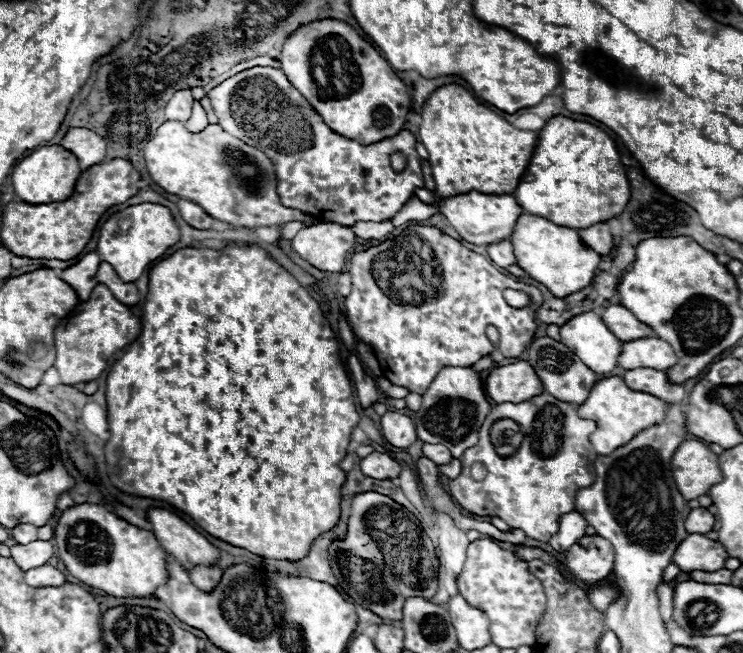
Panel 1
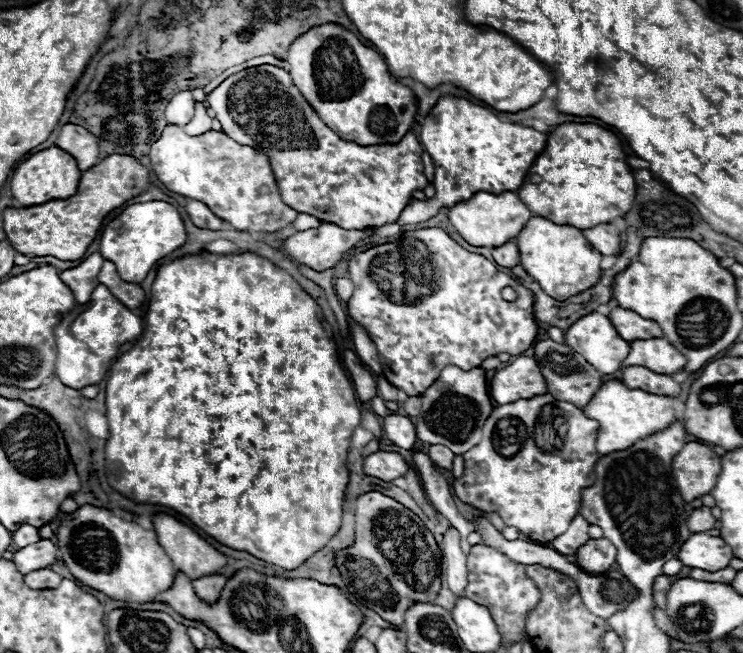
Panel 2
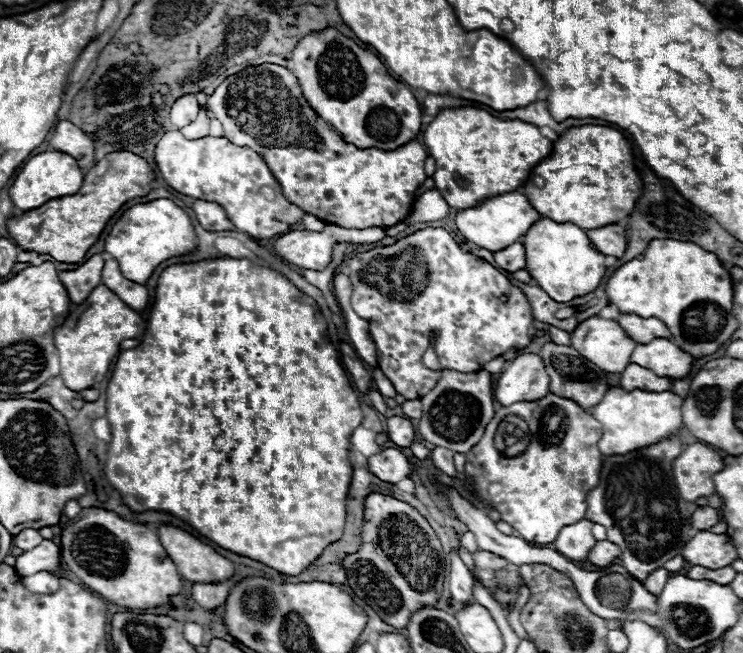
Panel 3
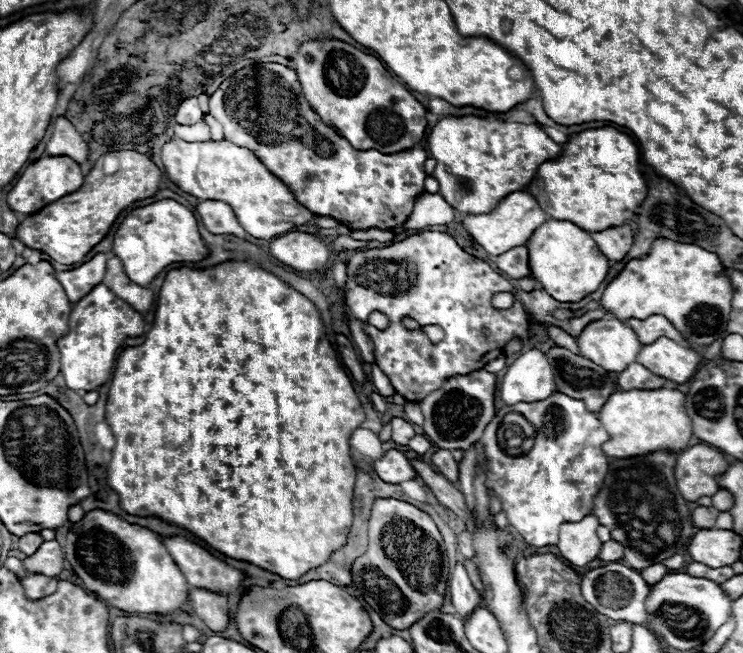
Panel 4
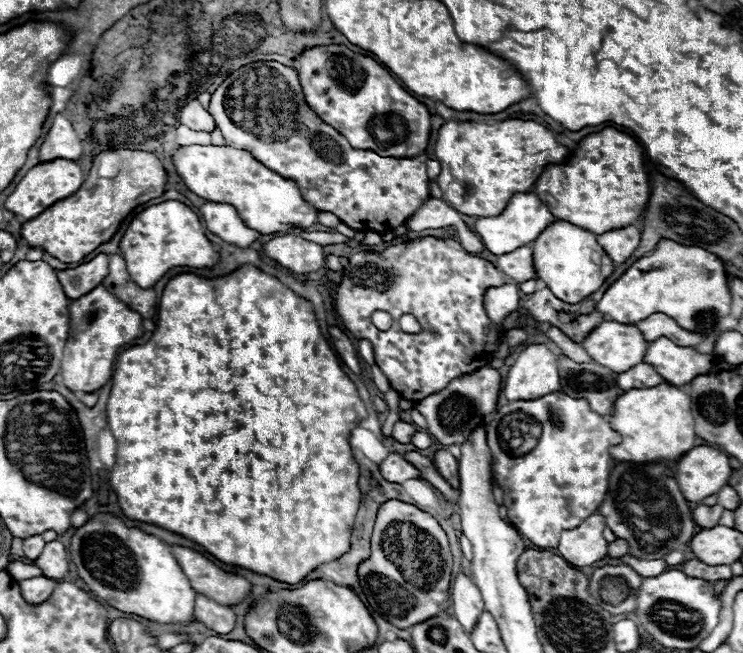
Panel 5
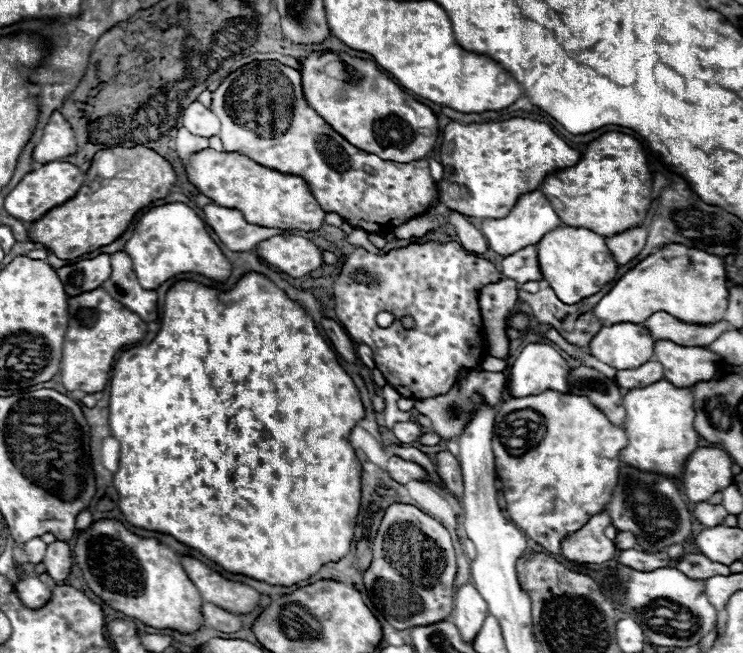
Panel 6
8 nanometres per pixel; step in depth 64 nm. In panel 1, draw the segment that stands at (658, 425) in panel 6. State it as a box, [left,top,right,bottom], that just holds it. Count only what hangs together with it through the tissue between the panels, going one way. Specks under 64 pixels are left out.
[576,376,666,456]

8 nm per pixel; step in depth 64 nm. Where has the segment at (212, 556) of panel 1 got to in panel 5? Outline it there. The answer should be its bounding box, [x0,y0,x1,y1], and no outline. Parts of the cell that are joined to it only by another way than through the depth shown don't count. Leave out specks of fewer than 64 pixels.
[170,544,250,606]

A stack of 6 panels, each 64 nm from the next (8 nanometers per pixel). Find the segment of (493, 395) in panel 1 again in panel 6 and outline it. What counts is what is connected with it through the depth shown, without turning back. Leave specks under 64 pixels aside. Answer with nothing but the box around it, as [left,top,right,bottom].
[508,344,568,398]

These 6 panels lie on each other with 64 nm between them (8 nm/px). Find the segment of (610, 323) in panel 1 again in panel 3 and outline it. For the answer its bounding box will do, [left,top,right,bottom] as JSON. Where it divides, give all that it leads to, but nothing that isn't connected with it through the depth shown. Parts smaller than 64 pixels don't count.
[616,314,670,344]

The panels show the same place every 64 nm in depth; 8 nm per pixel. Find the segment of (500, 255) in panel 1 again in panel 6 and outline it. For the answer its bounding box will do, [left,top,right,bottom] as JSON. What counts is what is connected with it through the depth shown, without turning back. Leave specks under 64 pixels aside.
[500,246,542,284]

